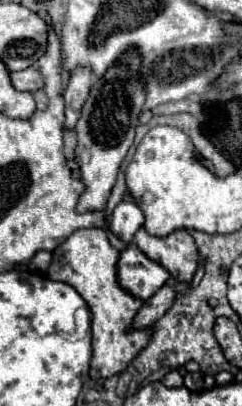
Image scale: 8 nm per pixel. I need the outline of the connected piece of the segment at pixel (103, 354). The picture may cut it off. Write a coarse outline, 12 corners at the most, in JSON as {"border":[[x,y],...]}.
{"border":[[78,229],[52,251],[48,279],[92,313],[90,377],[112,377],[144,349],[128,333],[142,301],[116,281],[106,229]]}

